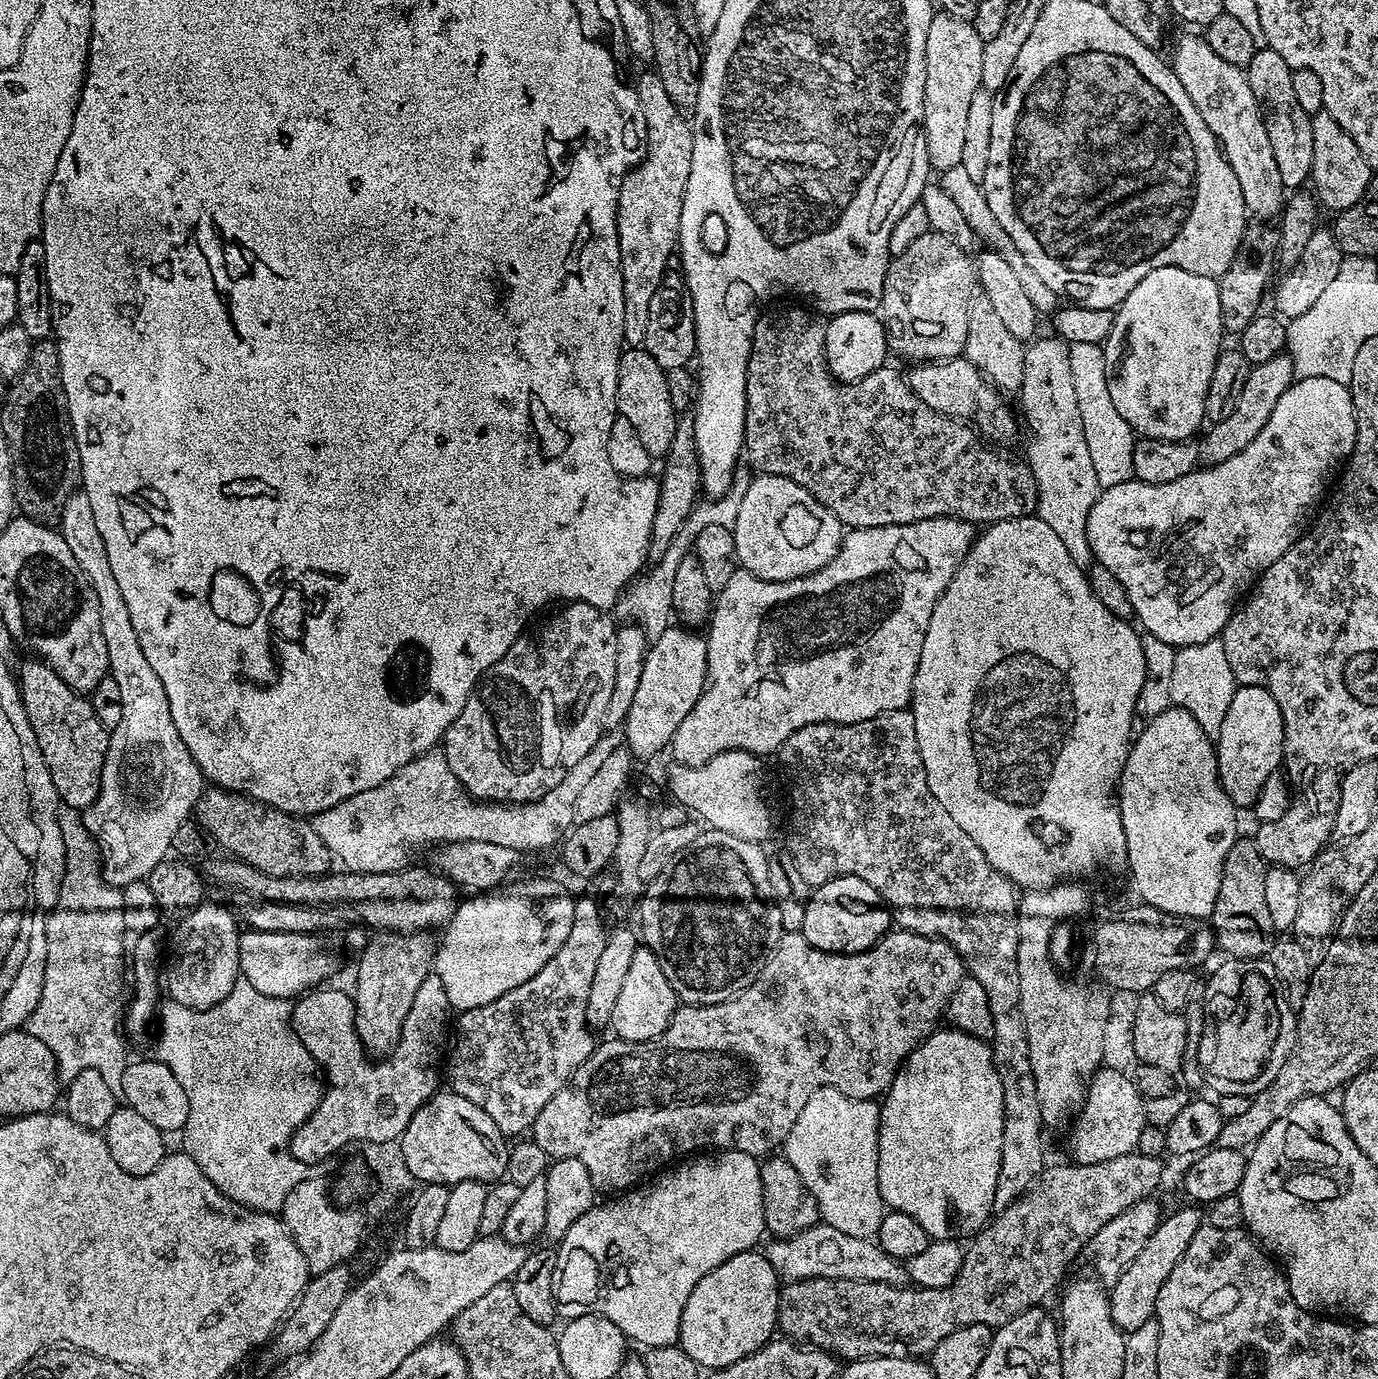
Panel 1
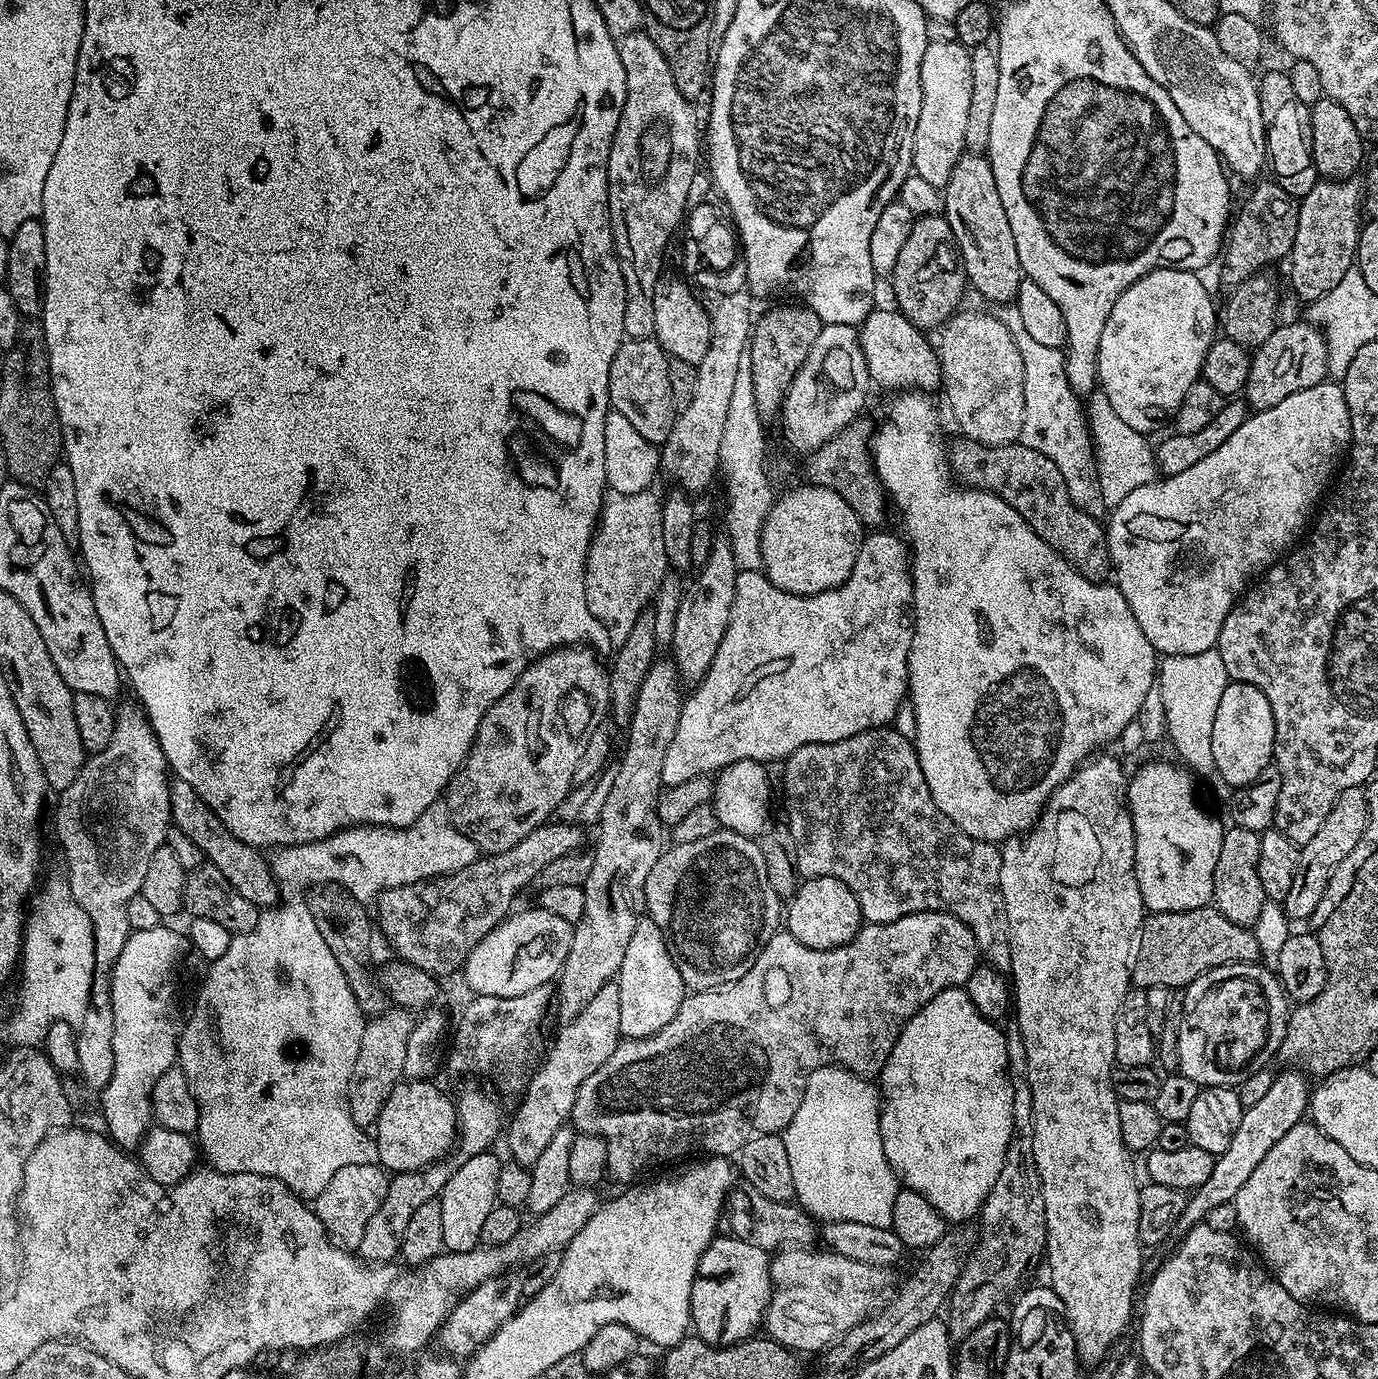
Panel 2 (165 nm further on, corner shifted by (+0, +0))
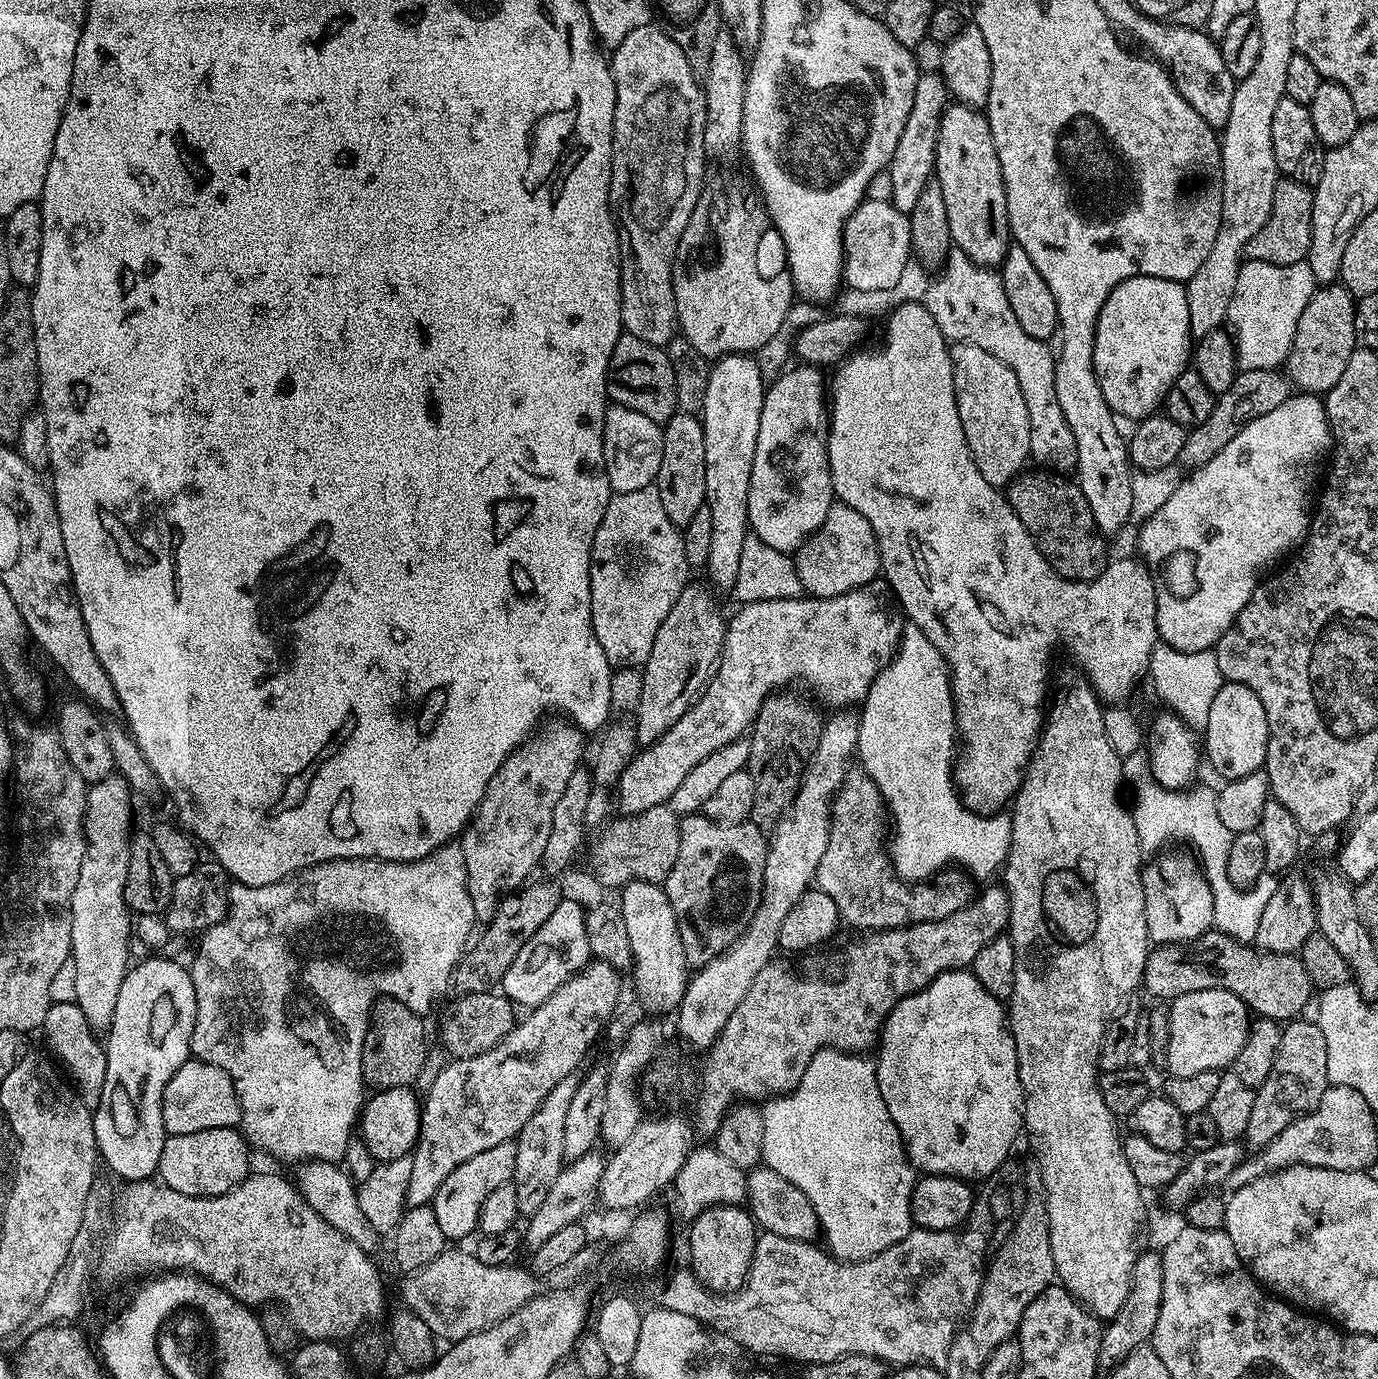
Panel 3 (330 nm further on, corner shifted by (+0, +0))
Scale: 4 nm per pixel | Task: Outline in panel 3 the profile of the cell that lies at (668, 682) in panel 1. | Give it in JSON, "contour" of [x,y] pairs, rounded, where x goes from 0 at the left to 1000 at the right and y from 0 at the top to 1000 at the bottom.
{"contour":[[[532,257],[522,259],[516,265],[512,280],[512,292],[509,304],[511,305],[511,320],[512,321],[512,358],[511,364],[517,376],[517,391],[515,405],[512,410],[513,423],[517,427],[531,428],[536,413],[538,410],[540,400],[538,393],[544,387],[543,382],[543,359],[544,358],[544,344],[547,341],[547,323],[550,323],[550,306],[553,306],[553,292],[556,284],[556,274],[552,265],[543,257]]]}

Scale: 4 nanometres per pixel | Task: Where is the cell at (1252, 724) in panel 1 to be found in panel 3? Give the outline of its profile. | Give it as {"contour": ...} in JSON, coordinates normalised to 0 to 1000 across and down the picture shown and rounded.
{"contour":[[[888,495],[878,511],[878,524],[872,529],[872,545],[880,557],[889,566],[910,561],[917,556],[920,540],[919,515],[913,509],[913,503],[901,496]]]}

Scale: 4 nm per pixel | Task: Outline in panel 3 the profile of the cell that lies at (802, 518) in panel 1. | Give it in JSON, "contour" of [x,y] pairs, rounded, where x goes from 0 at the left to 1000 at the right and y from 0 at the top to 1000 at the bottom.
{"contour":[[[604,365],[594,384],[577,401],[576,408],[583,429],[587,433],[602,435],[631,423],[639,417],[639,400],[634,384],[616,365]]]}

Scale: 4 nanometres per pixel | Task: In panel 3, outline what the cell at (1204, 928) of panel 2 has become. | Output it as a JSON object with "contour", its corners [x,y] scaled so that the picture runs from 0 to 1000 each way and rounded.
{"contour":[[[882,674],[858,686],[837,687],[830,701],[829,716],[842,727],[852,726],[858,721],[866,721],[866,718],[889,716],[901,724],[912,737],[927,741],[941,739],[954,720],[952,710],[948,706],[948,701],[945,701],[943,693],[915,690],[908,684]]]}

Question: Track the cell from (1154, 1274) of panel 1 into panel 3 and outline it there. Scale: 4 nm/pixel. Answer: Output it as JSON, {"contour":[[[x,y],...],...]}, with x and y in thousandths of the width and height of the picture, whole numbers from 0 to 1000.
{"contour":[[[941,738],[931,743],[925,776],[922,776],[922,782],[919,782],[919,785],[911,790],[910,806],[902,822],[902,826],[906,830],[909,830],[909,833],[917,832],[922,827],[927,825],[933,817],[938,815],[943,809],[953,806],[965,788],[962,776],[962,753],[954,739],[946,739]]]}

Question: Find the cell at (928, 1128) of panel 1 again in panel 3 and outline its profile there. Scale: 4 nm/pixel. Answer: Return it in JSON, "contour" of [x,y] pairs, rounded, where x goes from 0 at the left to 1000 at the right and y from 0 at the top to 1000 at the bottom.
{"contour":[[[692,703],[684,705],[678,712],[675,712],[673,716],[666,718],[660,722],[655,722],[646,732],[646,735],[642,740],[642,745],[637,752],[637,761],[639,764],[634,766],[636,781],[637,782],[637,790],[640,790],[640,799],[643,799],[643,805],[646,805],[646,811],[649,811],[649,817],[652,817],[652,822],[656,829],[656,834],[663,847],[674,853],[692,853],[696,856],[703,857],[713,857],[724,846],[732,843],[734,832],[737,826],[741,826],[743,817],[743,791],[739,779],[739,764],[737,756],[734,752],[734,748],[731,746],[731,737],[729,729],[710,709],[707,709],[705,703]]]}

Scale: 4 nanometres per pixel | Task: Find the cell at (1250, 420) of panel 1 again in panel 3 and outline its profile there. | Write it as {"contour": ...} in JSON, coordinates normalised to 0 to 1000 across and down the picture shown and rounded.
{"contour":[[[972,204],[956,208],[948,220],[933,262],[933,272],[944,285],[962,286],[971,278],[971,274],[974,274],[980,257],[985,254],[984,220],[983,215]]]}

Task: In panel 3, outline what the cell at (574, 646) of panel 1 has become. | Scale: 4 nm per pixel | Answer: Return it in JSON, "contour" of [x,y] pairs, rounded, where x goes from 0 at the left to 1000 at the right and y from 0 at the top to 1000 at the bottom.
{"contour":[[[401,521],[403,522],[394,526],[393,534],[389,532],[381,537],[364,553],[333,610],[338,622],[340,648],[341,654],[344,654],[346,668],[357,667],[364,650],[375,646],[394,624],[402,584],[408,579],[414,561],[422,556],[424,534],[421,531],[423,530],[411,521]]]}

